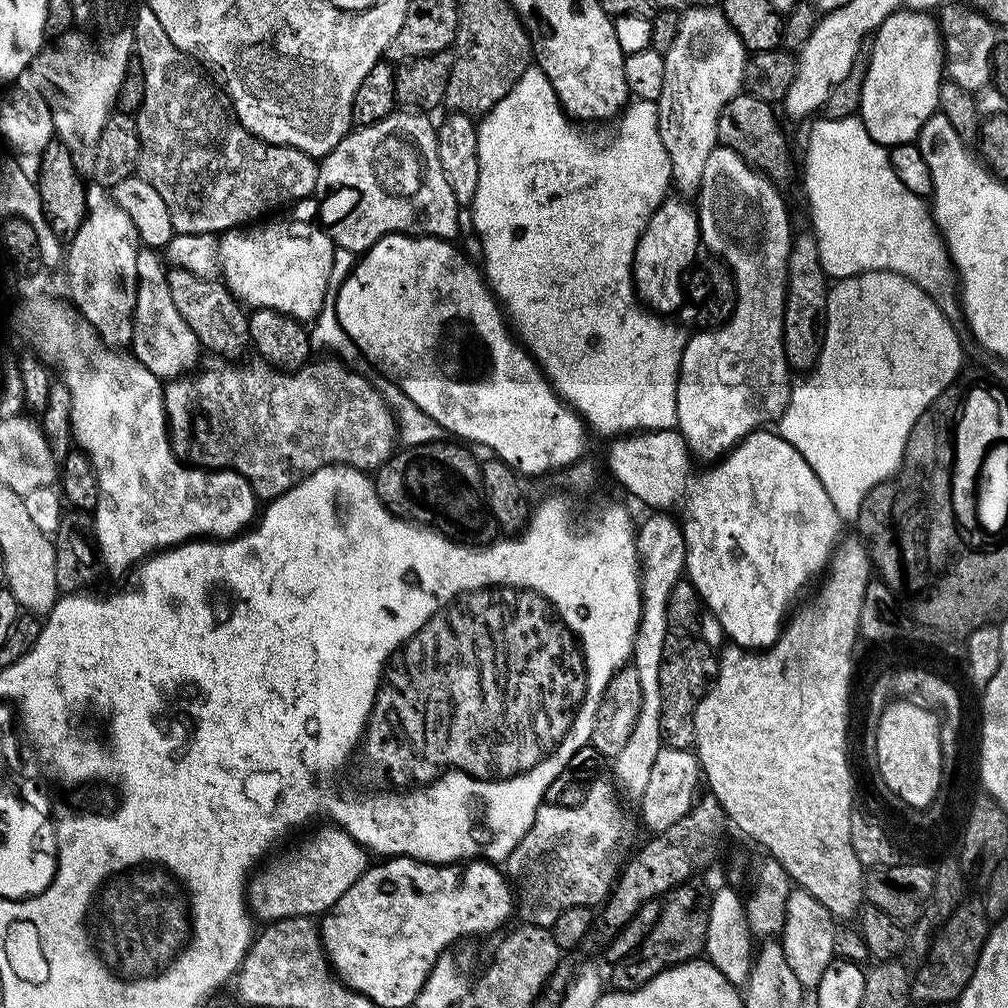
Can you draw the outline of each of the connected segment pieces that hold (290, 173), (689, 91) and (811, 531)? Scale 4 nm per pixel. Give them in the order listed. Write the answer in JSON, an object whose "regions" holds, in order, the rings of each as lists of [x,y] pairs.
{"regions":[[[[159,26],[153,27],[152,40],[135,41],[134,52],[146,78],[146,94],[142,106],[134,114],[140,139],[138,175],[150,182],[150,186],[158,190],[162,202],[166,202],[172,230],[177,237],[190,234],[211,236],[248,226],[272,214],[267,212],[283,204],[291,206],[298,200],[309,199],[316,192],[317,161],[302,150],[268,144],[247,132],[230,111],[225,97],[196,73],[197,65],[189,57],[169,44]]],[[[693,6],[691,8],[683,9],[682,16],[684,21],[676,28],[676,37],[669,42],[668,48],[663,49],[664,53],[664,77],[662,78],[662,94],[657,103],[658,110],[658,130],[662,138],[662,146],[666,146],[666,154],[670,158],[670,166],[672,167],[672,184],[675,191],[680,194],[688,194],[684,192],[692,192],[692,194],[699,193],[700,183],[702,182],[702,170],[706,166],[706,158],[710,158],[710,154],[718,146],[716,135],[718,134],[718,114],[722,114],[722,106],[726,106],[726,102],[730,102],[730,98],[741,95],[744,88],[744,67],[748,64],[749,53],[745,51],[742,40],[738,34],[731,28],[730,22],[724,17],[721,9],[714,6],[714,8],[699,8]]],[[[640,430],[635,434],[624,434],[613,439],[609,443],[613,444],[608,448],[608,468],[612,471],[613,478],[625,488],[625,493],[629,497],[641,499],[652,510],[671,510],[678,517],[684,529],[684,545],[686,546],[684,570],[687,580],[695,586],[703,607],[712,612],[722,624],[725,637],[735,647],[749,650],[763,650],[776,641],[786,623],[790,609],[797,603],[797,601],[795,602],[796,595],[816,575],[819,577],[827,569],[828,562],[832,559],[832,553],[835,552],[837,543],[842,536],[842,533],[840,533],[841,518],[834,510],[834,502],[830,502],[830,494],[826,494],[826,486],[822,486],[822,482],[818,482],[818,474],[814,474],[814,470],[810,470],[810,462],[806,462],[806,458],[802,458],[802,454],[798,454],[798,450],[794,450],[794,446],[790,446],[790,442],[786,442],[775,431],[768,431],[772,430],[757,430],[748,433],[723,459],[705,467],[708,468],[705,472],[692,472],[693,457],[688,451],[686,442],[680,436],[679,431],[676,430],[665,430],[663,432]]]]}

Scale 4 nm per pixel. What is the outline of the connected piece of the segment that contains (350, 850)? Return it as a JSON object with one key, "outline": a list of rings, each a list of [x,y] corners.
{"outline":[[[331,827],[318,829],[305,844],[296,844],[289,852],[284,852],[281,856],[273,855],[271,859],[261,863],[251,873],[246,885],[246,899],[251,915],[257,921],[271,922],[287,916],[323,917],[331,912],[332,907],[338,902],[338,898],[342,898],[342,894],[346,894],[346,890],[350,890],[350,886],[354,886],[356,878],[369,868],[370,853],[368,849],[362,847],[350,833],[344,831],[343,827]]]}

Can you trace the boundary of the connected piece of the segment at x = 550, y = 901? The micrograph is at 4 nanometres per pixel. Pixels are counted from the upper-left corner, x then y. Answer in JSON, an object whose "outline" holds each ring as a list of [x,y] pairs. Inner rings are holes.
{"outline":[[[595,780],[587,785],[586,802],[582,802],[582,806],[567,808],[561,804],[541,804],[534,814],[534,822],[530,822],[530,830],[522,834],[518,846],[514,846],[508,856],[506,876],[518,897],[518,912],[524,915],[523,919],[527,923],[551,929],[562,910],[570,910],[570,906],[592,908],[603,905],[612,891],[618,875],[616,851],[624,840],[624,812],[616,797],[617,789],[604,780]]]}

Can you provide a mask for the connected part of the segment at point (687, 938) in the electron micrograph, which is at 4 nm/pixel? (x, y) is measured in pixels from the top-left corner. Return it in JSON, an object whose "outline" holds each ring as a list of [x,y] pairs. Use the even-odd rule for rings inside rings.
{"outline":[[[691,883],[682,884],[663,897],[658,922],[654,930],[650,930],[640,951],[611,965],[611,987],[615,991],[632,992],[641,988],[647,980],[653,980],[661,970],[697,959],[705,951],[709,901],[703,900],[699,890],[692,887]]]}

